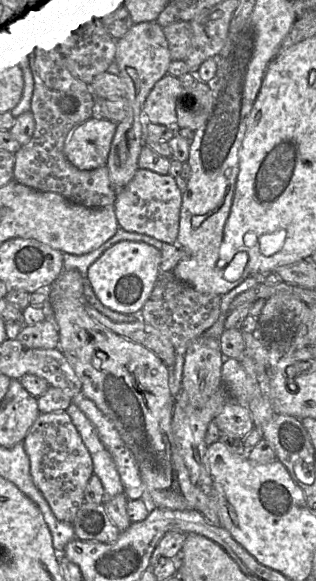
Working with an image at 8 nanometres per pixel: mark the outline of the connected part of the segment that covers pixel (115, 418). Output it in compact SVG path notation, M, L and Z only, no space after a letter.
M73 297L51 303L59 332L59 348L82 384L82 394L93 401L130 450L141 476L144 499L152 508L196 509L196 489L172 432L174 397L169 389L170 369L151 350L104 327L87 313L81 300Z

